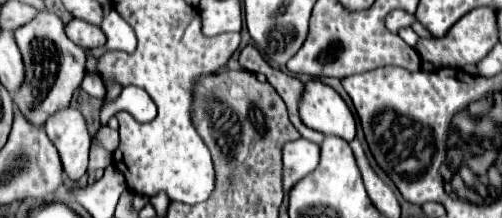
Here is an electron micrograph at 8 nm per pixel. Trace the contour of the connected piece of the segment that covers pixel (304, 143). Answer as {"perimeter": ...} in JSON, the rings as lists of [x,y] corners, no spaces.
{"perimeter":[[[297,139],[289,141],[283,145],[283,189],[289,193],[289,189],[315,171],[319,165],[319,145],[307,141],[307,139]]]}

